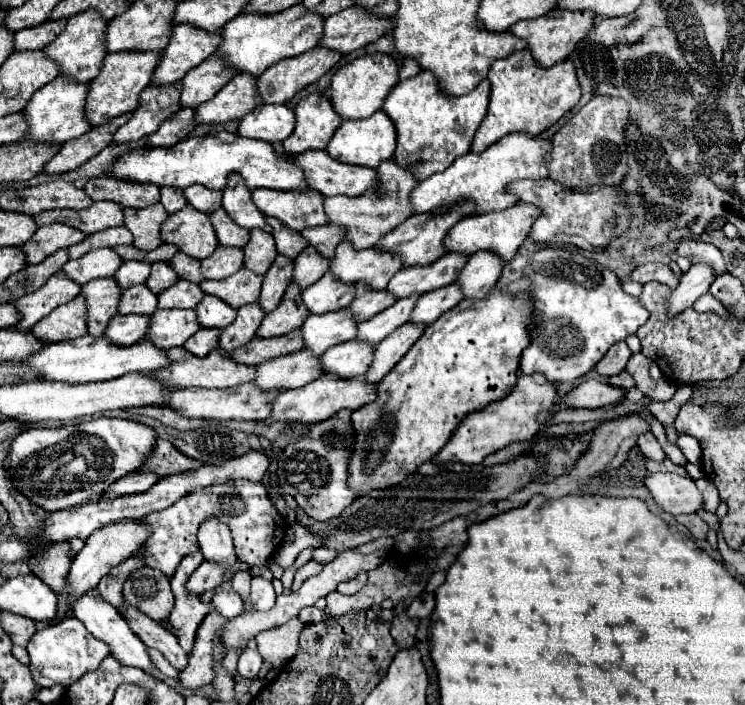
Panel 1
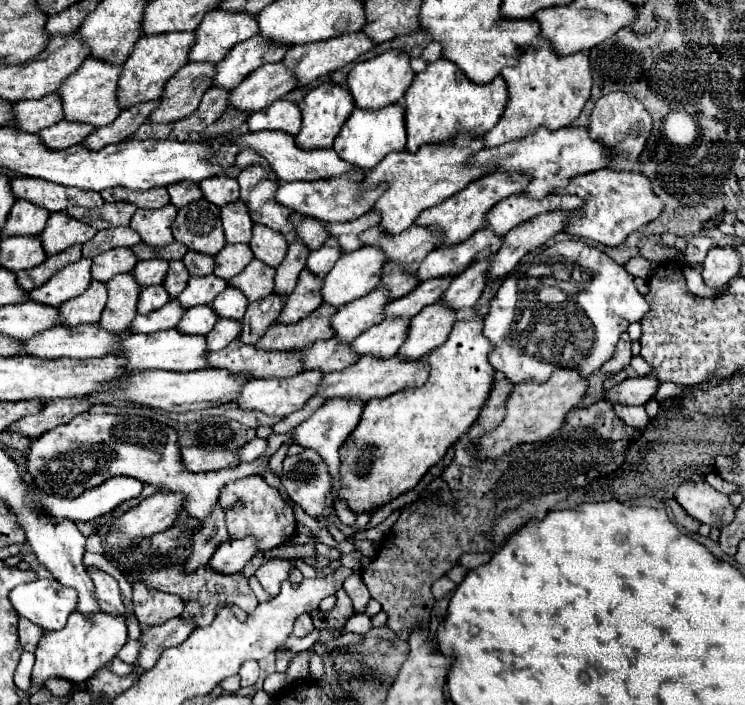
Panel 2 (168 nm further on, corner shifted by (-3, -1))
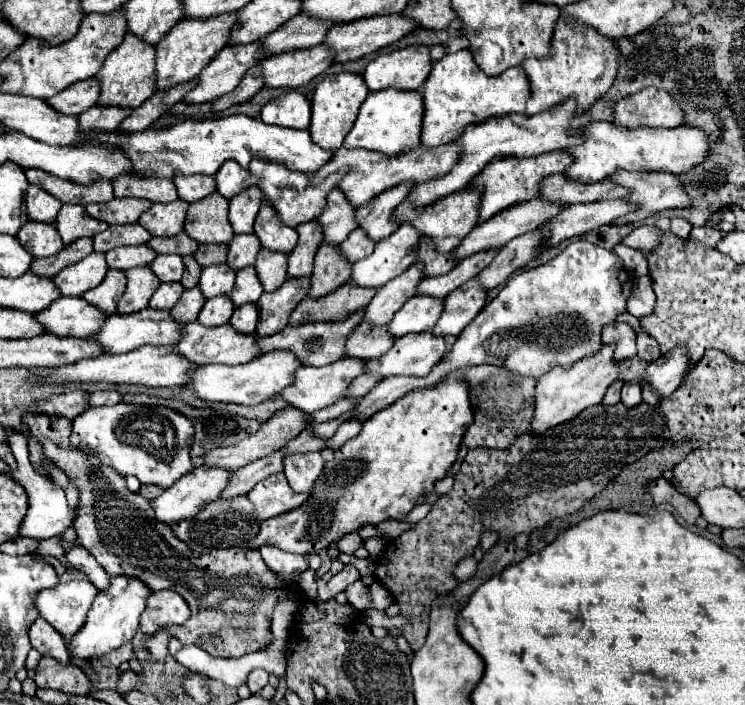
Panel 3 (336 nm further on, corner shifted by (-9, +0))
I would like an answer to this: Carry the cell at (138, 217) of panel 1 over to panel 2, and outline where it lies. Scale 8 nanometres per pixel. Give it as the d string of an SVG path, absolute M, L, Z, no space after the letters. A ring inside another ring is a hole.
M166 204L156 210L136 210L136 214L130 220L130 228L136 230L142 238L142 242L150 246L166 246L174 236L170 236L172 222L176 218L178 208L172 204Z

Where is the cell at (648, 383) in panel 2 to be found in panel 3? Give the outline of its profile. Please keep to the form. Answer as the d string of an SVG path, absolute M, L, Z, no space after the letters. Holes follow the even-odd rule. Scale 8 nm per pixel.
M676 347L674 351L662 355L658 361L650 363L642 381L648 383L658 397L670 397L686 377L686 369L688 353L684 347Z

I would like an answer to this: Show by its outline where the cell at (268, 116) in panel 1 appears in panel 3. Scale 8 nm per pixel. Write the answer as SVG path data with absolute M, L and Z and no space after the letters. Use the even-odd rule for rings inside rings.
M296 91L282 93L280 97L266 103L266 107L262 107L260 119L262 123L268 123L268 125L308 129L310 101L302 93L296 93Z

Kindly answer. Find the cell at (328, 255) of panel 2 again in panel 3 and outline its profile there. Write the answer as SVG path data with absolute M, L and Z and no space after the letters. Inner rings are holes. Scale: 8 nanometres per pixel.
M354 229L346 241L342 241L338 245L338 251L342 257L346 257L350 263L370 255L370 251L374 251L374 241L370 241L362 229Z

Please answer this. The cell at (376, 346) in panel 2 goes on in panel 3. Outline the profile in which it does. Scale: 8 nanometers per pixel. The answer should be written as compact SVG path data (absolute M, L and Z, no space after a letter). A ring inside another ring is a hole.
M416 295L408 299L390 321L388 333L392 337L404 337L410 333L430 331L442 313L442 303L442 299L432 299L426 295Z

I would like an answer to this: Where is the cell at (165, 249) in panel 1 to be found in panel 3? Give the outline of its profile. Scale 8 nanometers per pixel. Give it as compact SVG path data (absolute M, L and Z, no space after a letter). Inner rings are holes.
M184 231L174 237L152 237L148 243L156 253L168 253L168 255L192 255L198 249L198 243L190 239Z

